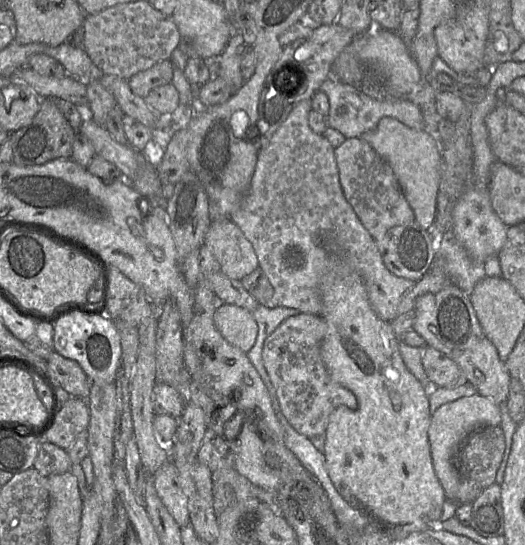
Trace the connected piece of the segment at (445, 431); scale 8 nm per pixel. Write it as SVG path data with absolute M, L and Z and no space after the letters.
M479 394L445 403L431 415L428 439L432 463L435 474L445 491L447 500L469 504L483 492L484 489L478 483L464 479L459 474L454 465L454 458L463 441L474 429L482 426L500 426L501 421L499 405L492 399Z

